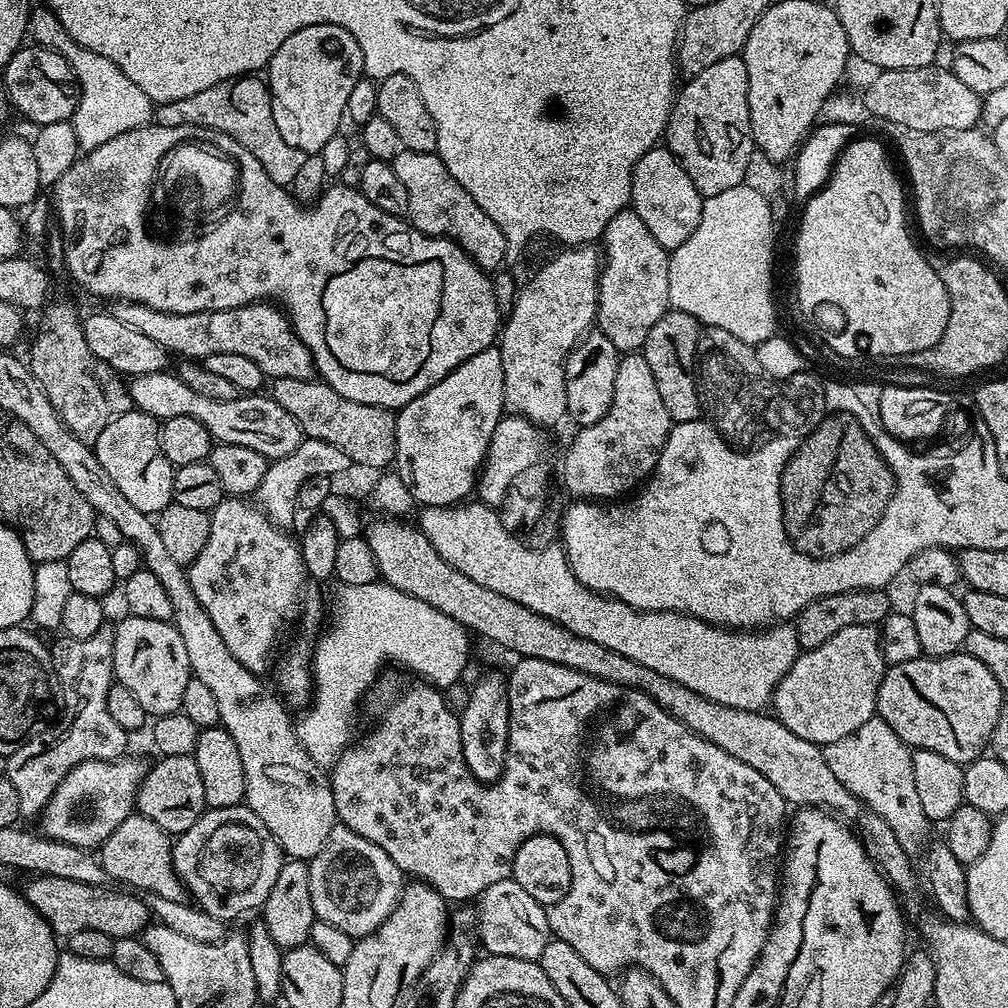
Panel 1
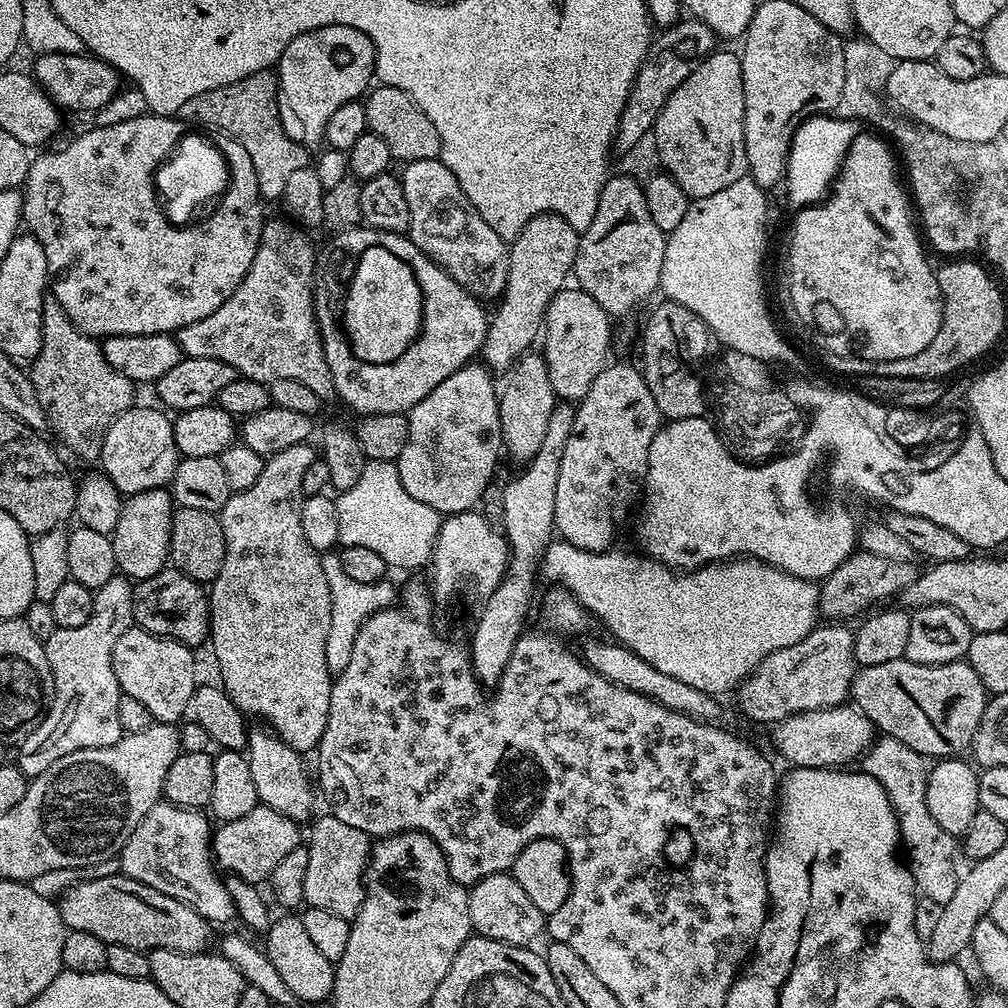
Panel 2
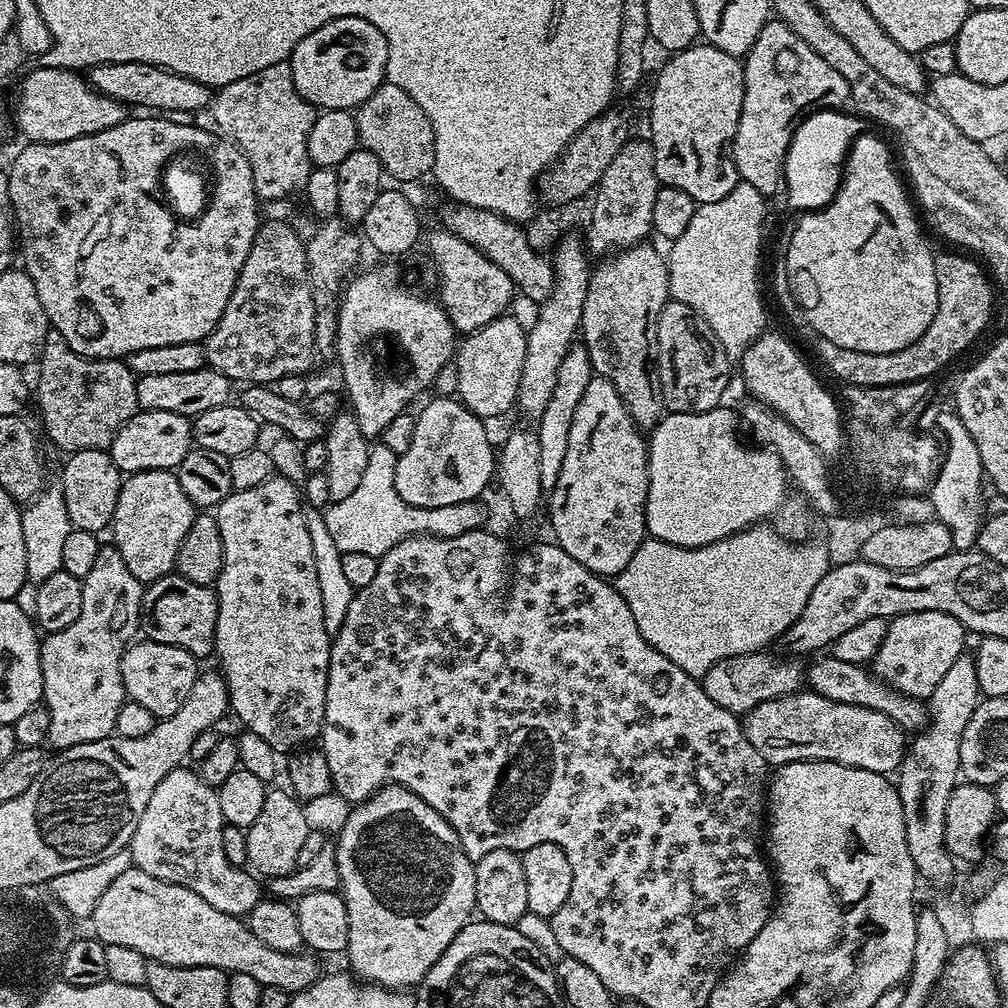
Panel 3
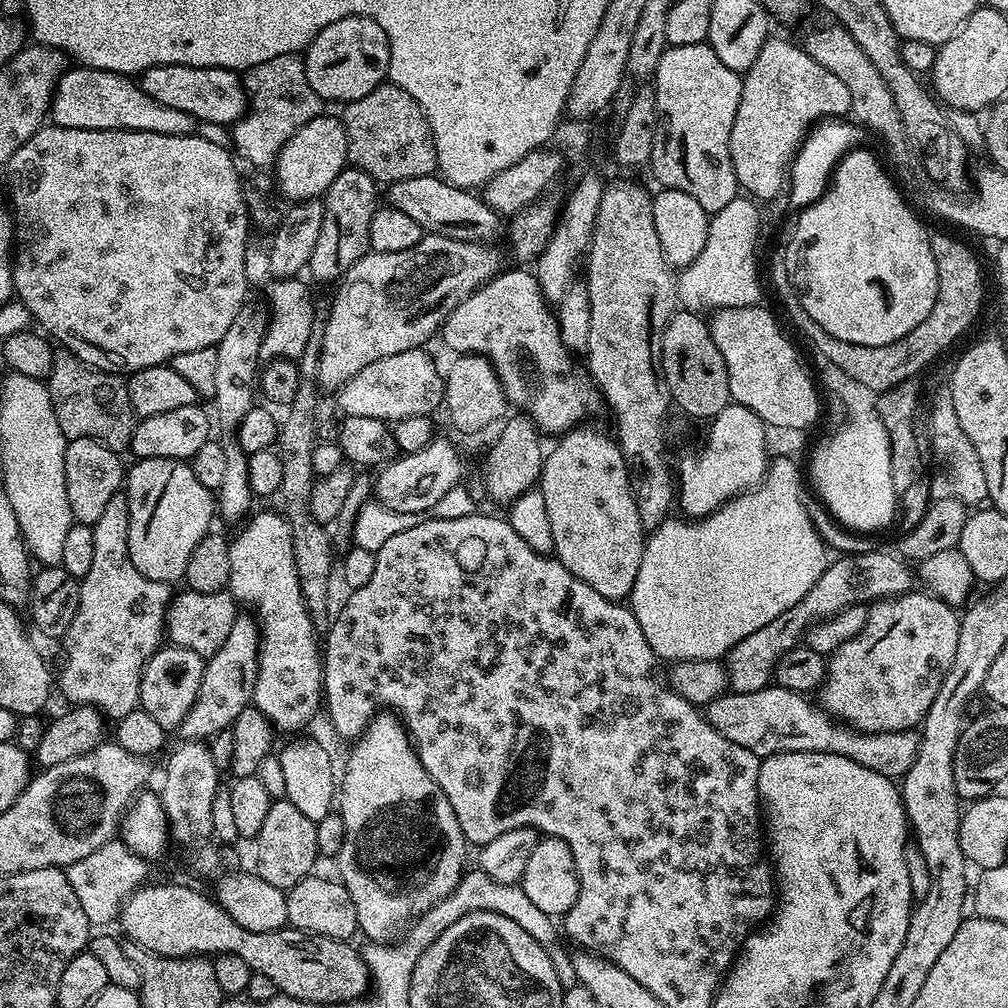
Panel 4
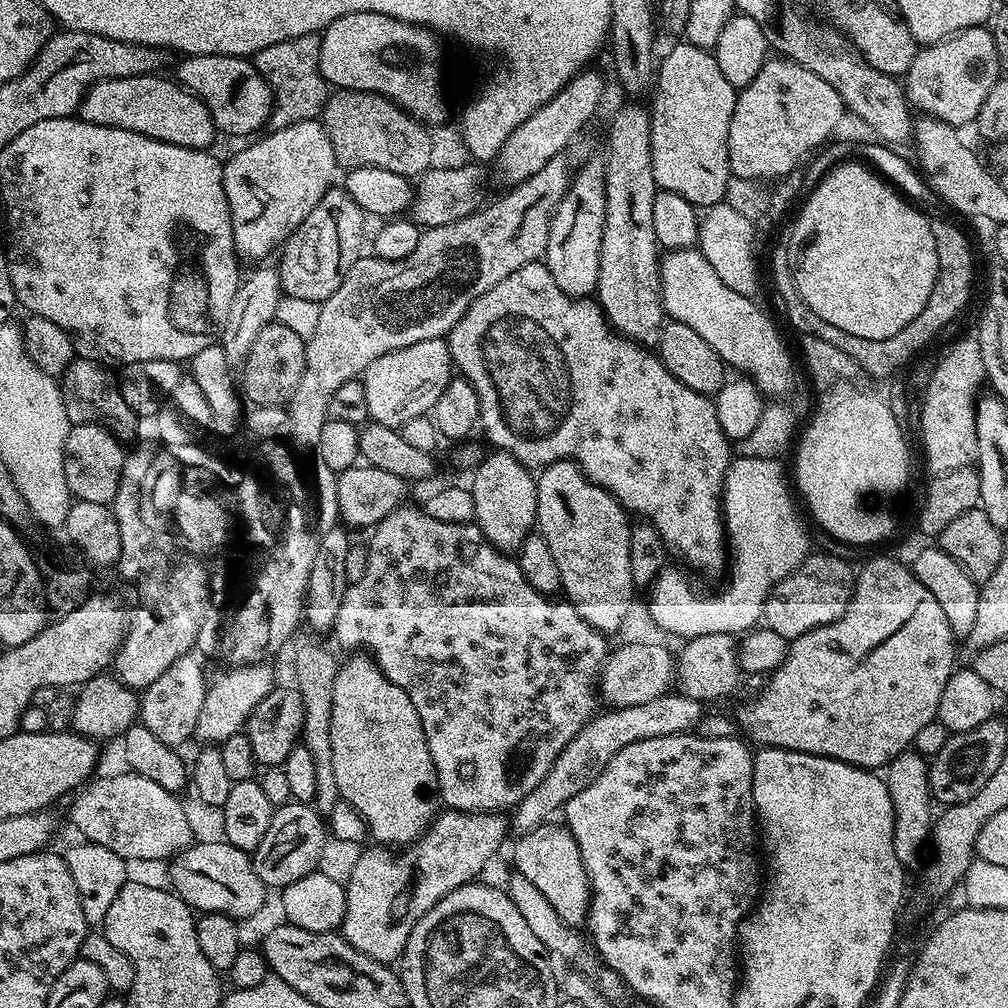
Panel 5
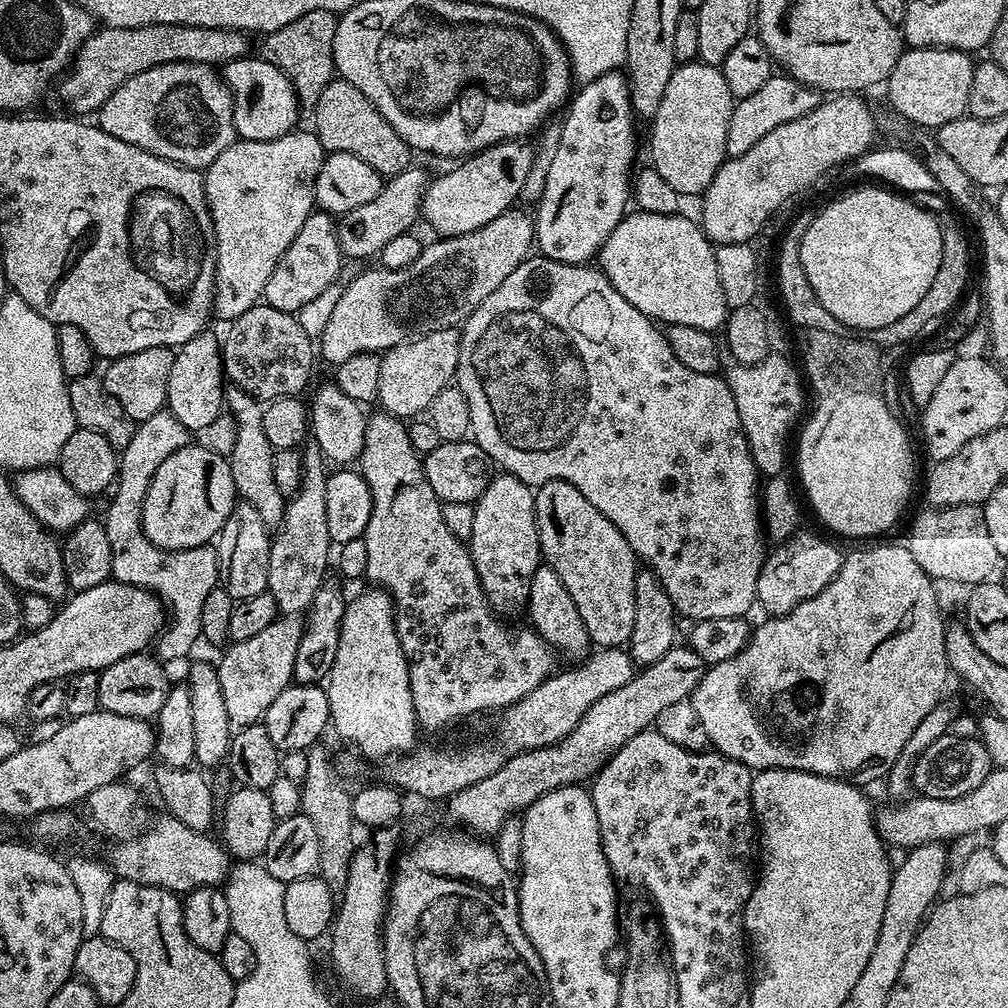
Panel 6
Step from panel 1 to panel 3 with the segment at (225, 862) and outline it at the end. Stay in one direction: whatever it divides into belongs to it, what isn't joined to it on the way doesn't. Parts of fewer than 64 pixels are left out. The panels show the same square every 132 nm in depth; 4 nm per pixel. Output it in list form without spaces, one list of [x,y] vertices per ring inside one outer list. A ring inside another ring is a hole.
[[[276,786],[268,788],[266,802],[262,802],[262,814],[258,814],[258,819],[246,830],[245,838],[251,871],[264,878],[286,876],[296,872],[302,842],[306,842],[306,834],[310,831],[304,804],[287,787],[274,787]]]

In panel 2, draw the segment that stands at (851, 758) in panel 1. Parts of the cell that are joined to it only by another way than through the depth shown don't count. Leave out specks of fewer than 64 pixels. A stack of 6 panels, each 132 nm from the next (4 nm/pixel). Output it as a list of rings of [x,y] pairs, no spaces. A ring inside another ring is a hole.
[[[881,735],[864,752],[862,762],[863,772],[874,777],[890,798],[890,806],[900,827],[900,844],[906,857],[906,867],[912,874],[912,881],[916,883],[917,893],[923,899],[925,896],[926,899],[933,900],[933,905],[936,906],[950,902],[960,881],[958,871],[956,872],[958,840],[942,830],[942,826],[938,826],[934,818],[930,818],[930,810],[926,806],[929,761],[922,754],[910,750],[906,742],[898,742],[898,738]]]

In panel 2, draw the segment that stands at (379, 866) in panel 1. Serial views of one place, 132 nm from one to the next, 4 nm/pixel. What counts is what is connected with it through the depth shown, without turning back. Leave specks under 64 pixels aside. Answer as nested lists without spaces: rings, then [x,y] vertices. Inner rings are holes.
[[[325,814],[320,817],[306,846],[310,863],[303,883],[305,903],[311,908],[331,910],[334,914],[353,919],[364,901],[364,877],[371,845],[364,831],[347,825],[337,816]]]

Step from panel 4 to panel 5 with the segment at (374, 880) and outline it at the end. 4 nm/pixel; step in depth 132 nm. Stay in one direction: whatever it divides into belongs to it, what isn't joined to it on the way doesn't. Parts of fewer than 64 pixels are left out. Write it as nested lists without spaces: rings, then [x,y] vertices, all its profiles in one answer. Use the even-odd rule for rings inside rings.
[[[352,654],[348,661],[340,664],[338,674],[334,678],[334,710],[332,711],[332,725],[330,726],[330,747],[334,750],[334,779],[338,782],[340,799],[345,800],[368,823],[368,836],[380,846],[408,846],[420,839],[428,831],[433,820],[442,811],[440,799],[440,783],[434,766],[434,758],[430,758],[430,746],[426,742],[426,734],[422,730],[422,722],[418,718],[418,710],[414,702],[402,690],[402,686],[394,686],[390,678],[386,678],[384,671],[377,666],[375,660],[368,654]]]

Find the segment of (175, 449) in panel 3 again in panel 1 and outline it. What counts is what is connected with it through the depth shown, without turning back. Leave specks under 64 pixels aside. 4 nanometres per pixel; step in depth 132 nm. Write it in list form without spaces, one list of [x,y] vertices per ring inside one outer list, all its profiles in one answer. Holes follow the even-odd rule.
[[[133,410],[114,418],[102,434],[98,434],[94,445],[98,462],[102,462],[102,470],[110,474],[114,486],[122,490],[122,495],[137,510],[149,514],[159,514],[170,503],[172,498],[172,473],[174,465],[162,454],[160,441],[161,421],[155,416],[139,410]]]

